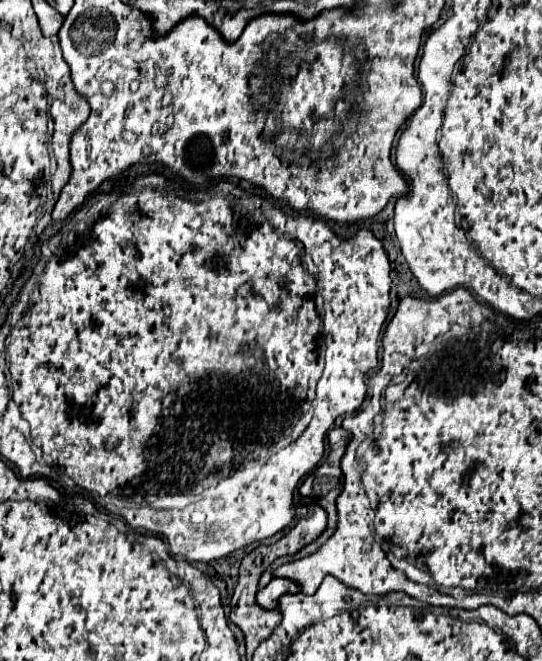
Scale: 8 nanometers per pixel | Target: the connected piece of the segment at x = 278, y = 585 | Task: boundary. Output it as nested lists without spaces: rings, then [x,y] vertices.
[[[274,577],[264,589],[258,591],[256,595],[256,601],[260,607],[264,609],[276,609],[278,607],[278,599],[284,595],[284,593],[298,593],[300,587],[298,583],[294,583],[292,579],[282,579],[282,577]]]

